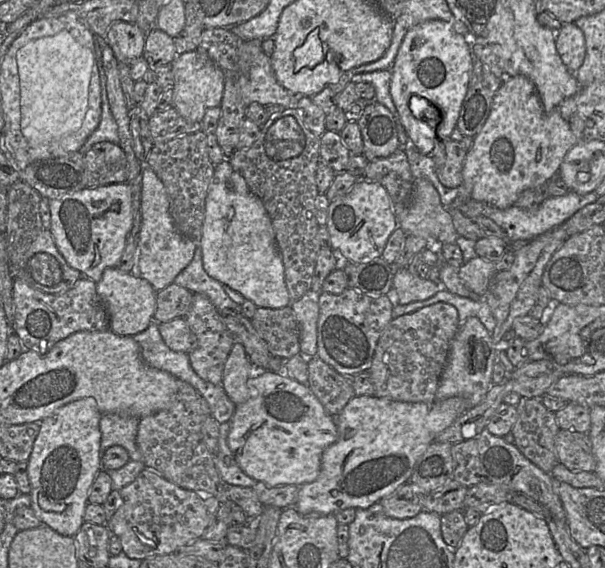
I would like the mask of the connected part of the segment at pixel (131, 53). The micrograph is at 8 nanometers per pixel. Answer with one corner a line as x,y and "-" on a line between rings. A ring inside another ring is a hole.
118,21
102,38
105,38
119,63
131,66
133,60
143,56
147,35
135,23

